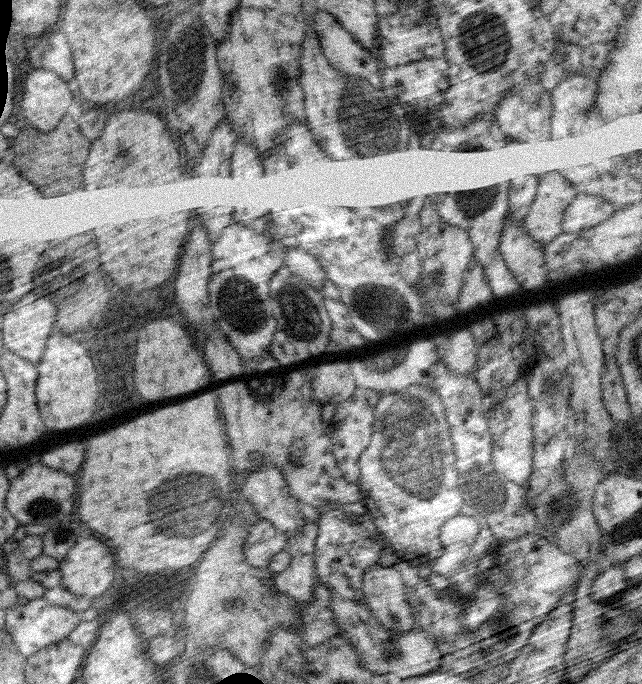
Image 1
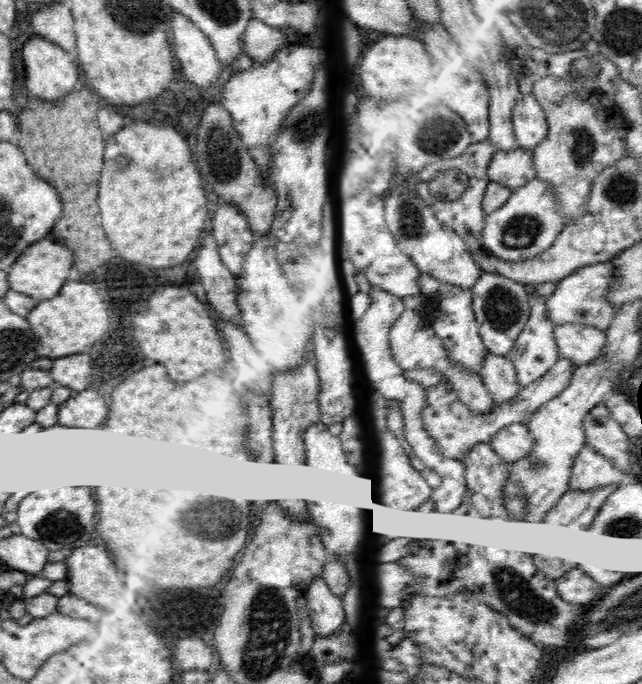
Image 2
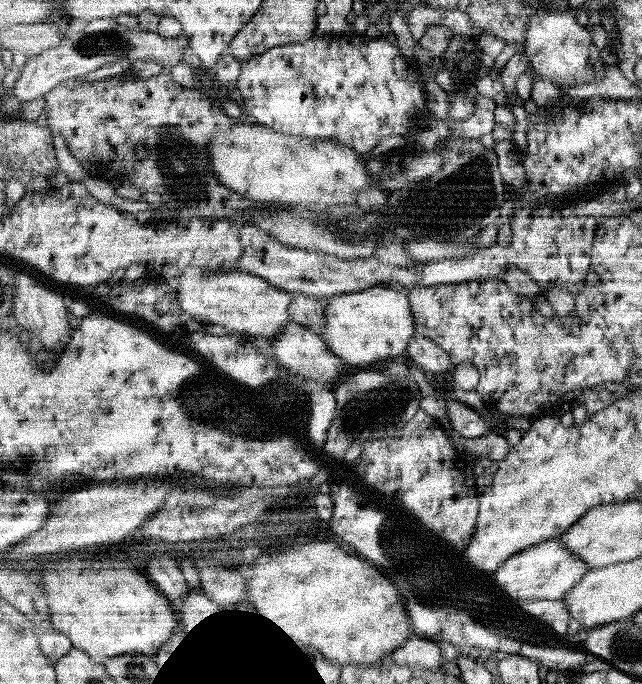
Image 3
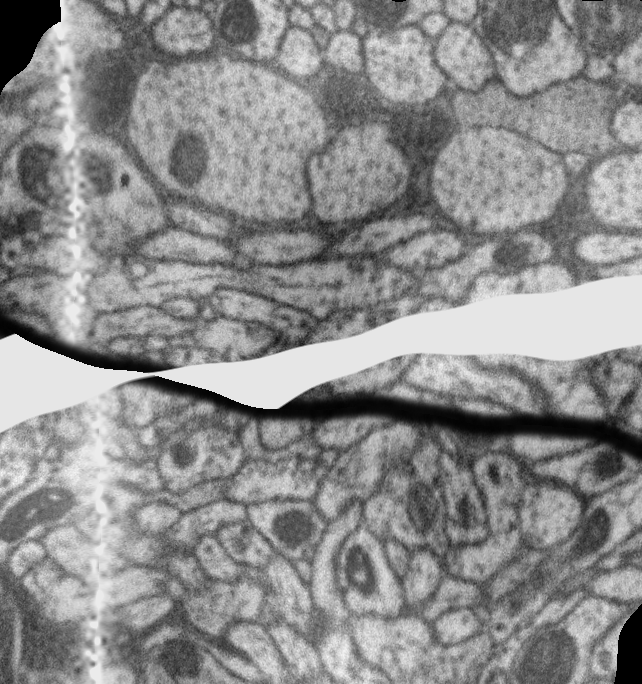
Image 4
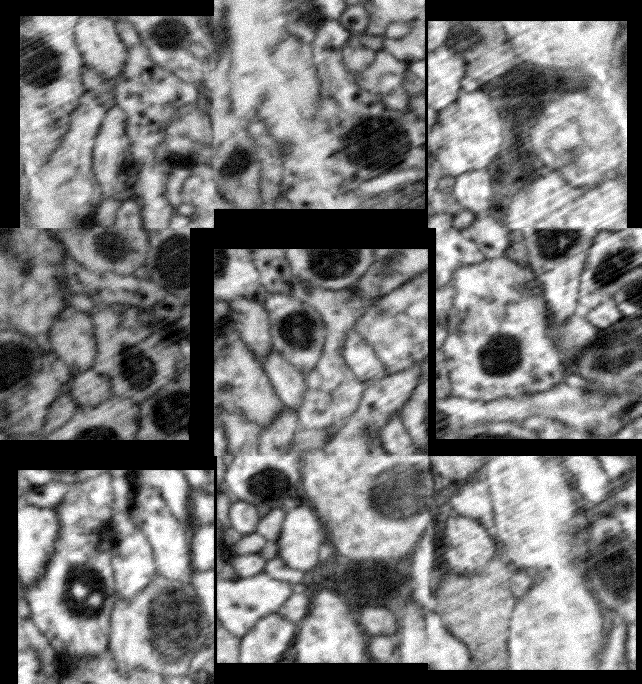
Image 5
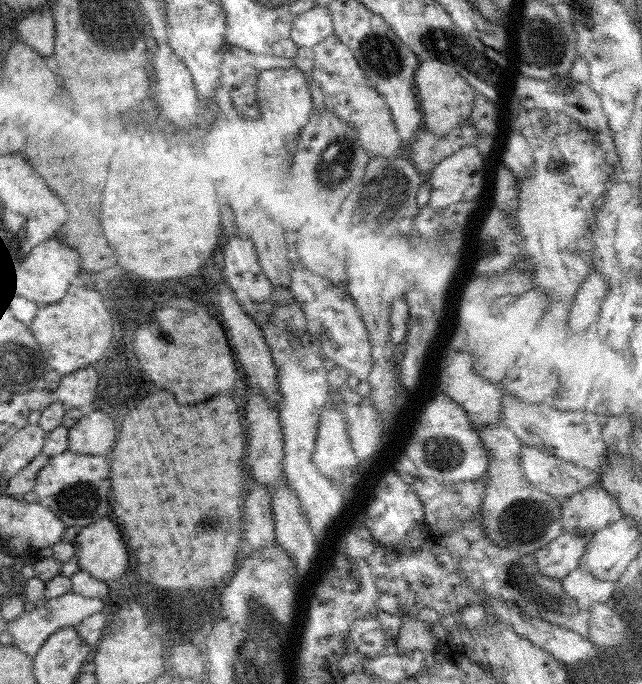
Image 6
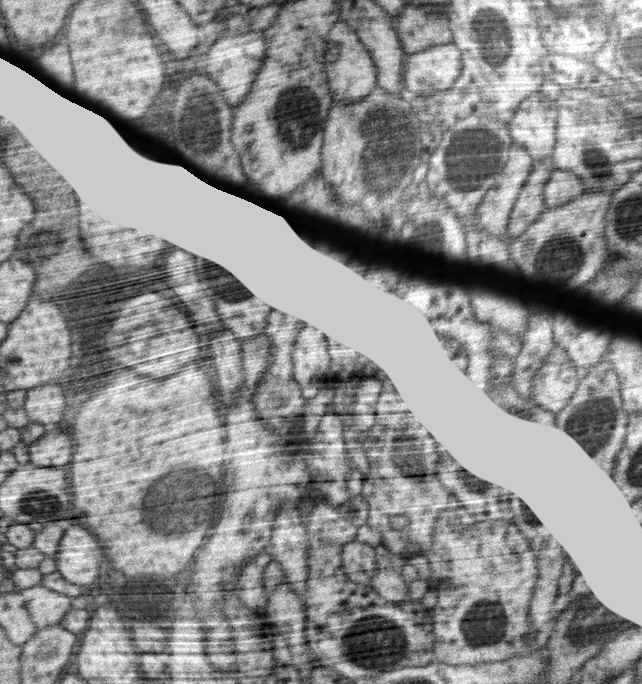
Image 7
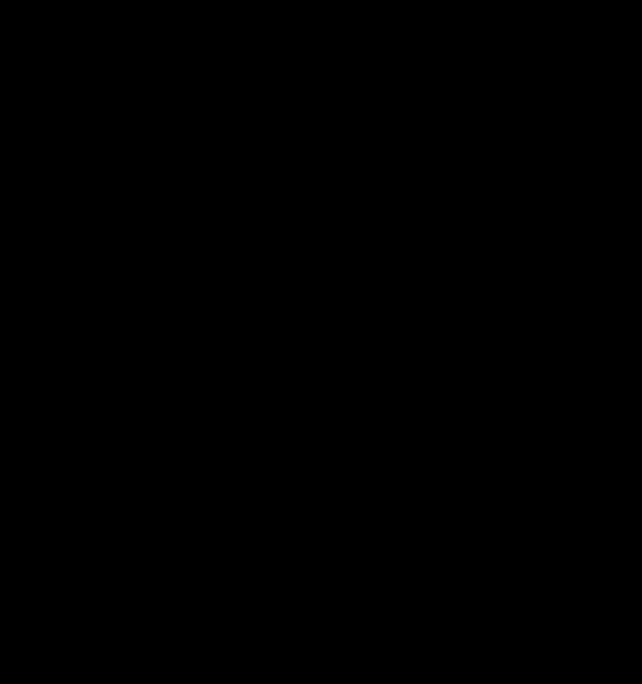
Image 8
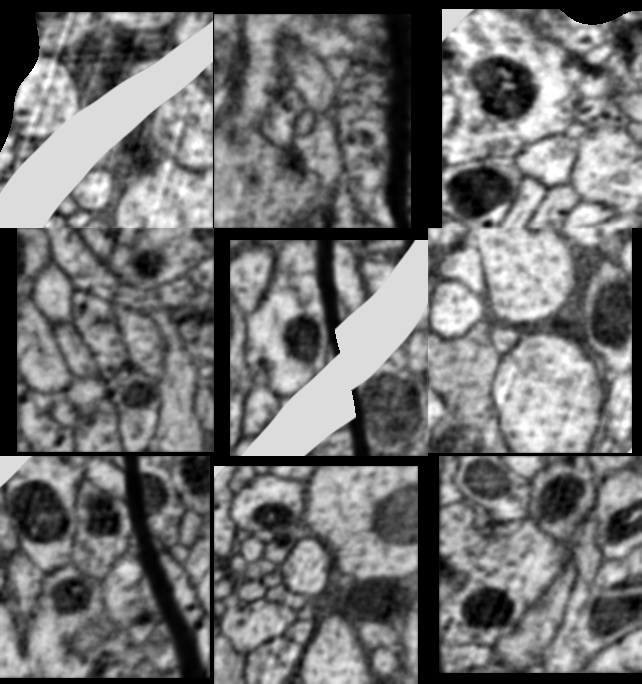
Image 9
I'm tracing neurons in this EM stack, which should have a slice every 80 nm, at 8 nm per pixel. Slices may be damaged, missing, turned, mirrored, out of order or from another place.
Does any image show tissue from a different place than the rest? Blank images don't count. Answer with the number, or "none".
3

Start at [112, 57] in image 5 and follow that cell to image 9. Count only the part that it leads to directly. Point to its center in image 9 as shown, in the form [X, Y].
[115, 482]

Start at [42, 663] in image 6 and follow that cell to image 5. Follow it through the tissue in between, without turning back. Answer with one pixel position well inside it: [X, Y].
[262, 649]

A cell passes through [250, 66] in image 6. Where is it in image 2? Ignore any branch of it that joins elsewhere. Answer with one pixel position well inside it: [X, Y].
[264, 42]

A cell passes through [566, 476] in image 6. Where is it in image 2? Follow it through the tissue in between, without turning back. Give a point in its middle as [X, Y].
[512, 443]

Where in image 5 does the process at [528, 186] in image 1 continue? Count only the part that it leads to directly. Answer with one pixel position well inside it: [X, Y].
[24, 414]

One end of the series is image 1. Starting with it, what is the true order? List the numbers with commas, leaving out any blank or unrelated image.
1, 9, 7, 5, 2, 4, 6

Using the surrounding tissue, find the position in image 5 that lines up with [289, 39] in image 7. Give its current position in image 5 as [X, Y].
[73, 513]

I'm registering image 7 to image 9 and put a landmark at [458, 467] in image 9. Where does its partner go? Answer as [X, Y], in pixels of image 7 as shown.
[445, 460]

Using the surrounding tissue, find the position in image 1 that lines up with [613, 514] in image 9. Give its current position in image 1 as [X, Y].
[607, 526]

